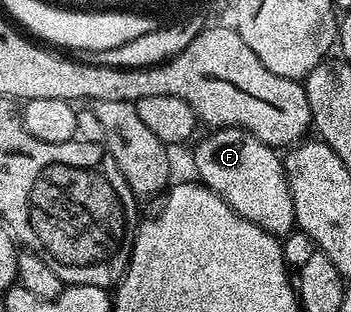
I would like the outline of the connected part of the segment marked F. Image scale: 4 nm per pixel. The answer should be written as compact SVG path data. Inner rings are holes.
M221 127L207 133L208 139L194 147L197 180L222 197L234 213L246 217L246 221L258 225L266 233L277 237L291 235L296 227L294 201L290 197L284 161L277 148L268 147L240 127Z

